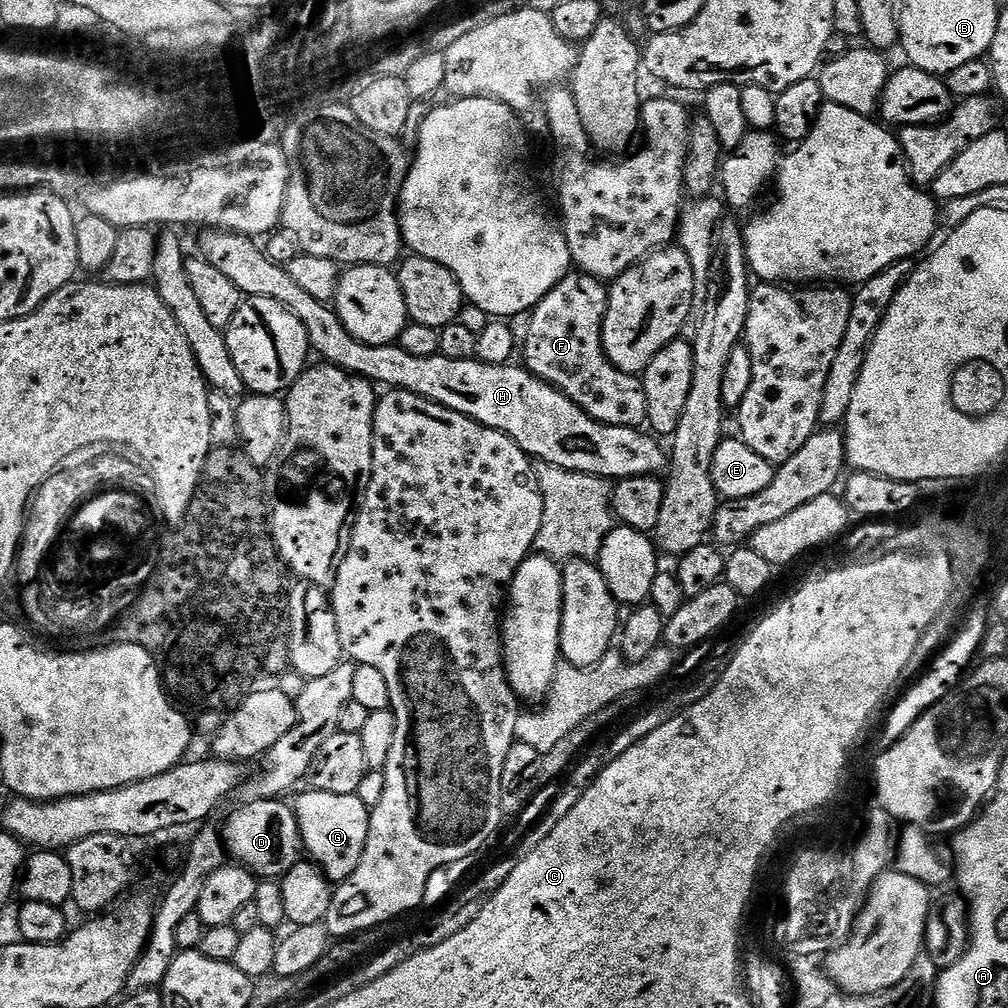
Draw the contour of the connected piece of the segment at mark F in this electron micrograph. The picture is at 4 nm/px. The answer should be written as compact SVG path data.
M579 270L562 278L562 282L558 282L558 286L554 286L554 290L546 294L546 298L539 300L530 313L530 334L526 334L526 344L522 349L522 364L535 376L552 384L578 406L582 406L582 410L586 410L590 418L610 426L643 429L648 411L641 377L618 370L604 352L604 315L608 309L609 291L609 285L605 281L596 280Z

